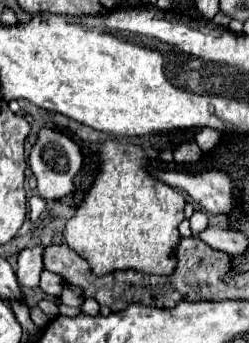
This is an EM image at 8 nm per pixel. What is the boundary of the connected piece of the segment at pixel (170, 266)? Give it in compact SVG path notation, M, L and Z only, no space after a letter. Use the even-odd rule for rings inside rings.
M105 141L101 161L101 173L89 195L65 225L65 243L89 263L95 275L107 275L117 269L171 275L177 265L175 249L181 239L177 227L185 219L185 197L147 173L147 157L137 145Z

